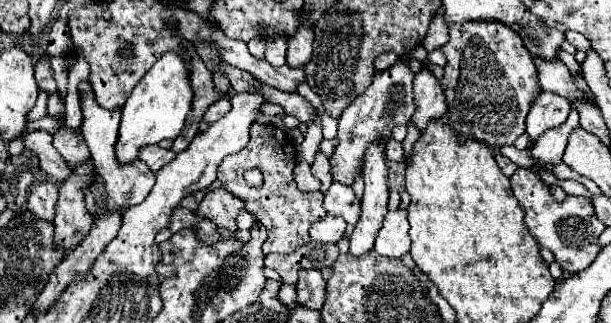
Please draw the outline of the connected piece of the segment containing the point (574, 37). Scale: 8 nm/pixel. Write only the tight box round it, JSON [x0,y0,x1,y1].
[565,32,591,52]

